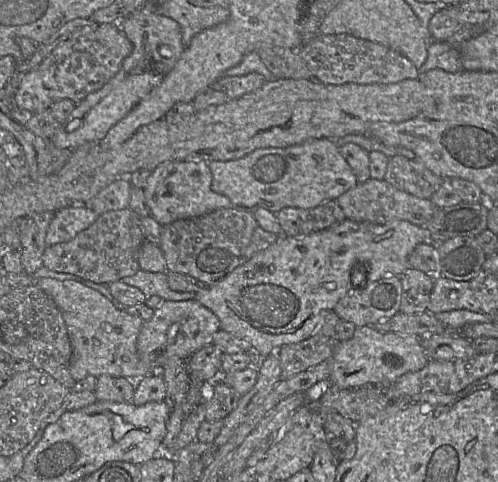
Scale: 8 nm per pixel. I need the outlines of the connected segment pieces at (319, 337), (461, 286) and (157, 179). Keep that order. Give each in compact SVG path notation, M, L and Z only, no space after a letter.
M331 310L326 312L319 322L319 328L309 338L282 346L277 355L281 366L281 380L289 379L296 374L330 360L339 343L336 336L336 325L339 316Z
M442 275L434 276L427 311L434 314L459 309L482 312L481 305L470 287L470 281L457 281Z
M204 160L165 162L152 170L144 190L150 215L162 226L176 220L202 216L208 212L232 208L230 200L211 189L212 173Z

